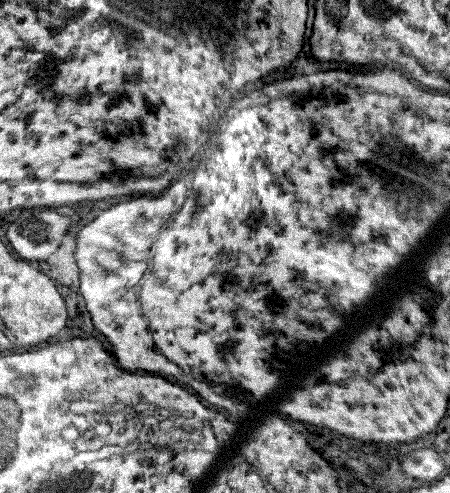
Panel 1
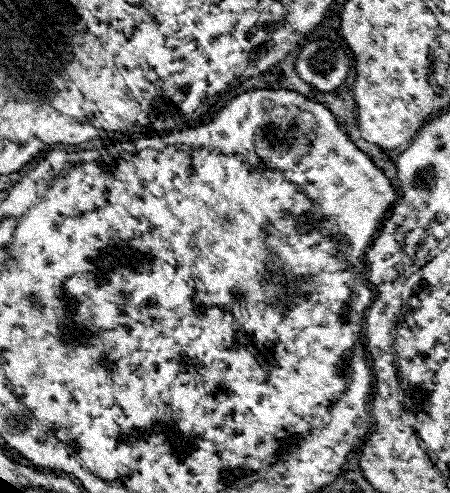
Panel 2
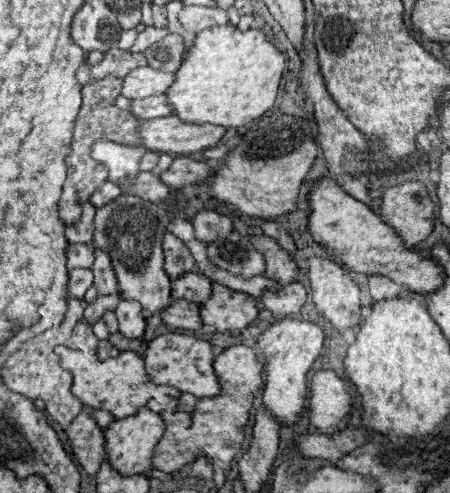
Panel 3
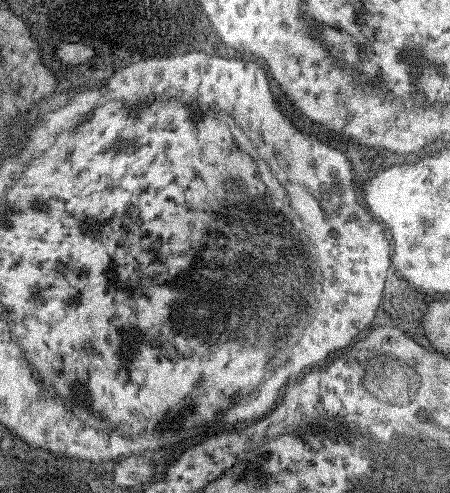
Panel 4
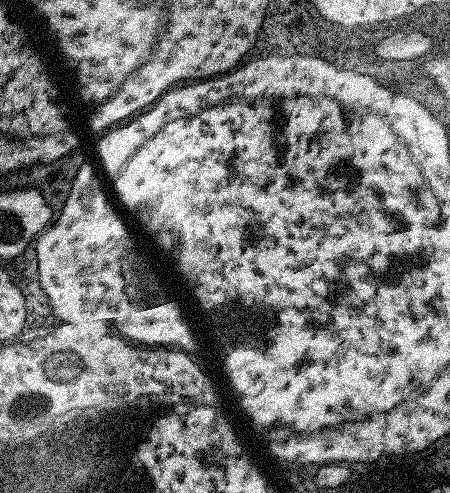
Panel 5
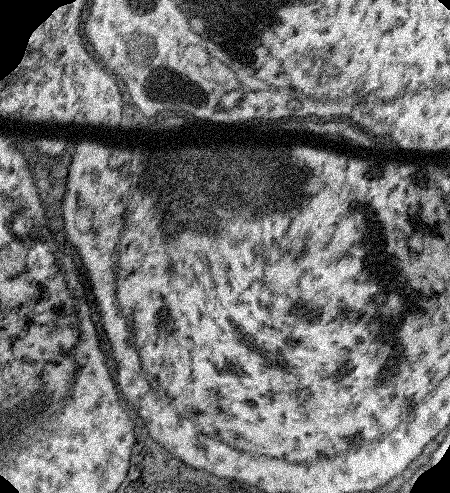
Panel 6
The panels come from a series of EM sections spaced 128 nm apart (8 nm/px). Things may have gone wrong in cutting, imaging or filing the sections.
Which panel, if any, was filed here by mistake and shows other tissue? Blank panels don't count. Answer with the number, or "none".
3

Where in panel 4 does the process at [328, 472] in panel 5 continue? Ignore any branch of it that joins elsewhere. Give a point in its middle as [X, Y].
[133, 471]

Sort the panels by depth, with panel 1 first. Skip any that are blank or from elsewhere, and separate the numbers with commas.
1, 2, 6, 5, 4

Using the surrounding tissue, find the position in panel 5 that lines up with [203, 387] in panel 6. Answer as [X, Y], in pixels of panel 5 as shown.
[263, 129]

